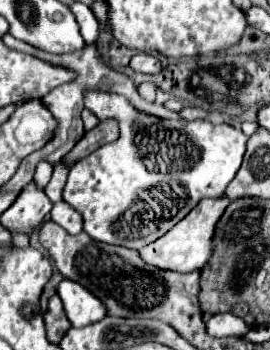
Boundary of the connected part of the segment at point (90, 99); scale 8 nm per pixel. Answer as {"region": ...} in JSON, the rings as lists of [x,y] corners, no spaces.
{"region":[[[88,91],[86,93],[86,109],[90,109],[98,119],[118,119],[120,137],[112,143],[102,145],[86,159],[78,161],[68,175],[68,183],[64,187],[64,201],[74,207],[84,219],[84,231],[102,243],[122,245],[130,249],[142,249],[154,239],[162,237],[170,231],[184,215],[190,213],[204,197],[222,197],[228,183],[234,179],[240,169],[244,151],[246,151],[246,135],[232,125],[214,125],[206,119],[196,121],[166,121],[152,115],[144,115],[136,111],[124,97]]]}

